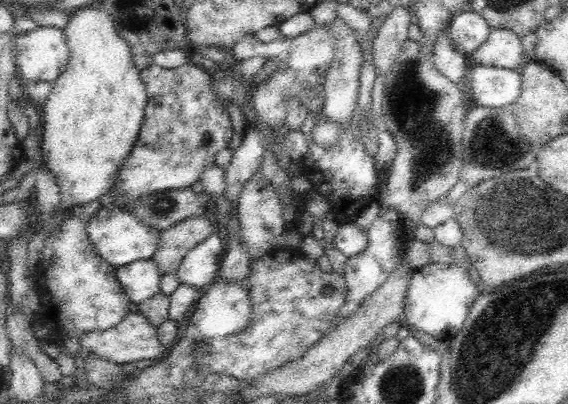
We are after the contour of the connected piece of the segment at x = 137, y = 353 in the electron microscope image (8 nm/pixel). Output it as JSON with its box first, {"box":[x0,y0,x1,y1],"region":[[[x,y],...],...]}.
{"box":[78,312,168,364],"region":[[[129,312],[127,317],[123,317],[123,321],[112,329],[103,332],[83,333],[83,336],[78,339],[81,346],[85,347],[90,353],[115,364],[131,363],[131,361],[141,361],[141,359],[155,359],[161,353],[167,353],[168,349],[159,342],[157,326],[149,323],[147,317],[141,312]]]}

